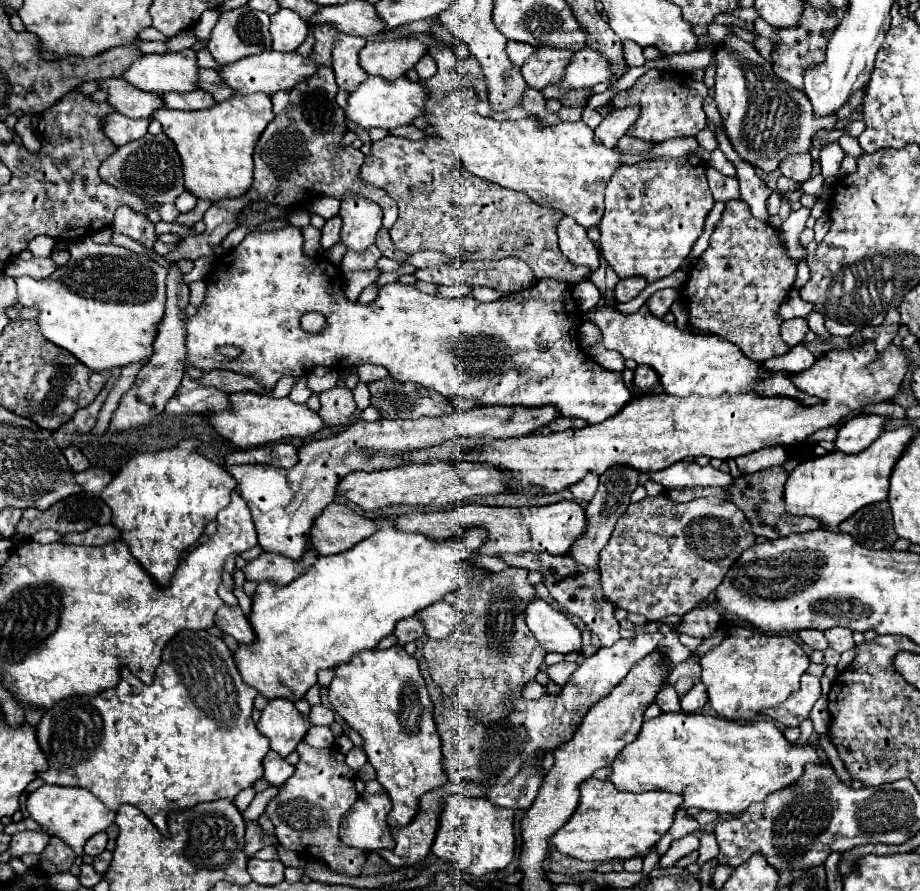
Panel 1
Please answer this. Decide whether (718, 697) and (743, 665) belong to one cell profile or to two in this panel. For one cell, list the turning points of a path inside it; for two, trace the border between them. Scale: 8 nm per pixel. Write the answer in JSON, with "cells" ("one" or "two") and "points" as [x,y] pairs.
{"cells":"one","points":[[742,690]]}

